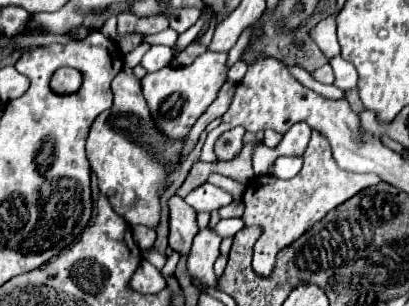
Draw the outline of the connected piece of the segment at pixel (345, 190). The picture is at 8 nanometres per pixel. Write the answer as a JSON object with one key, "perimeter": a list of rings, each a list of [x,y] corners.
{"perimeter":[[[313,130],[313,136],[303,154],[303,160],[305,164],[301,172],[291,180],[281,180],[275,176],[255,176],[247,182],[247,188],[243,194],[245,226],[261,224],[263,228],[261,238],[255,242],[253,264],[251,264],[257,276],[271,276],[275,268],[277,252],[289,246],[301,234],[305,234],[315,222],[325,218],[327,212],[331,212],[339,204],[353,198],[357,192],[381,182],[381,178],[375,174],[355,174],[349,170],[341,170],[333,160],[329,142],[317,130]]]}

